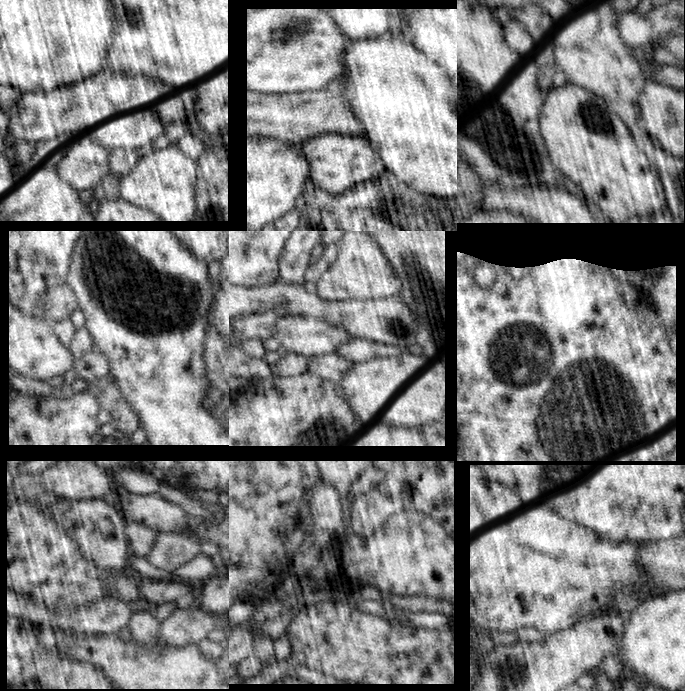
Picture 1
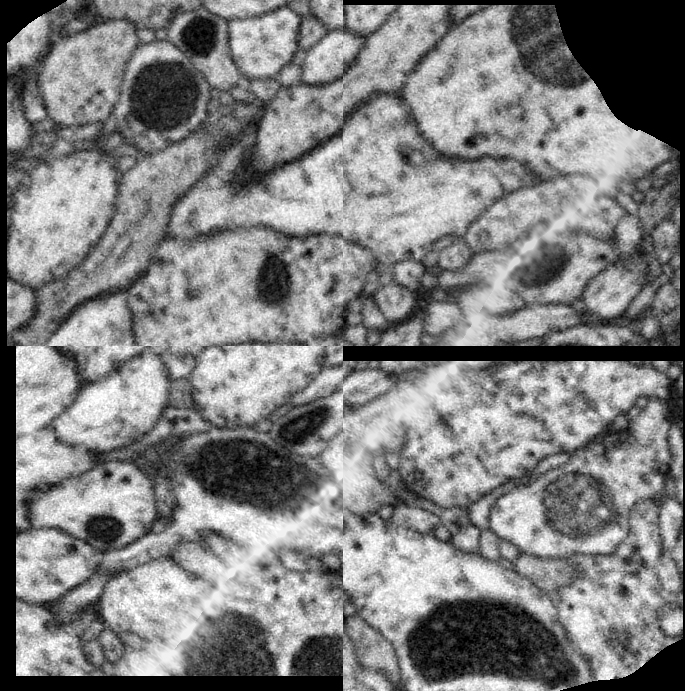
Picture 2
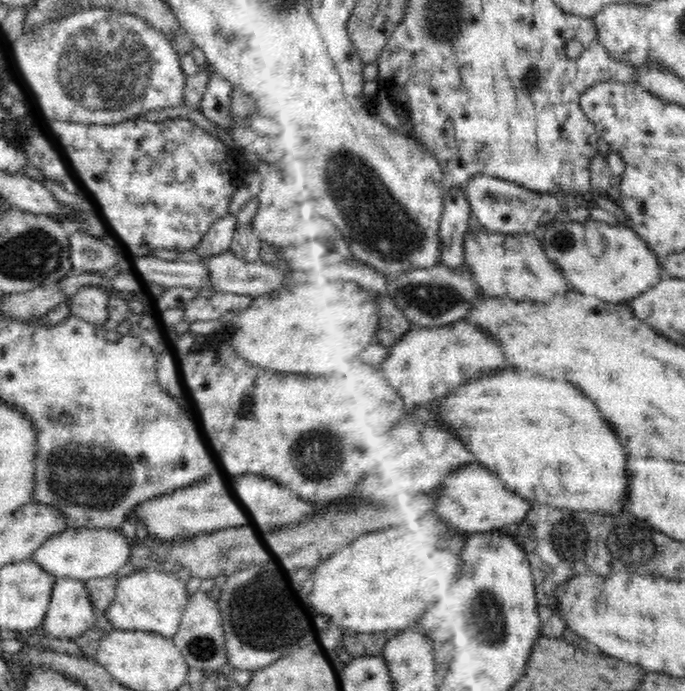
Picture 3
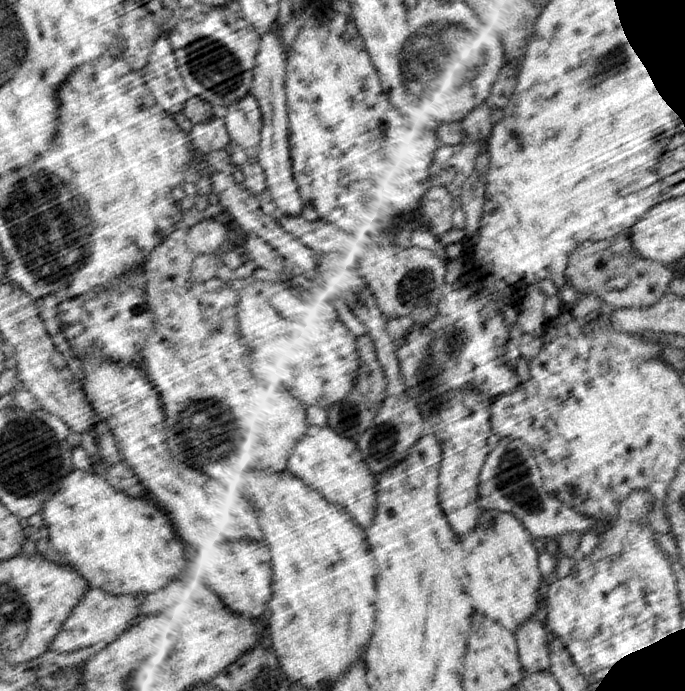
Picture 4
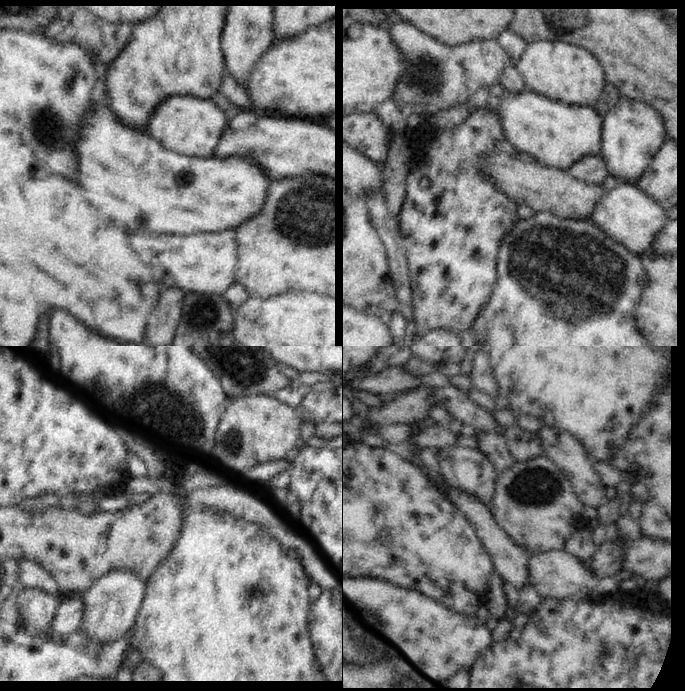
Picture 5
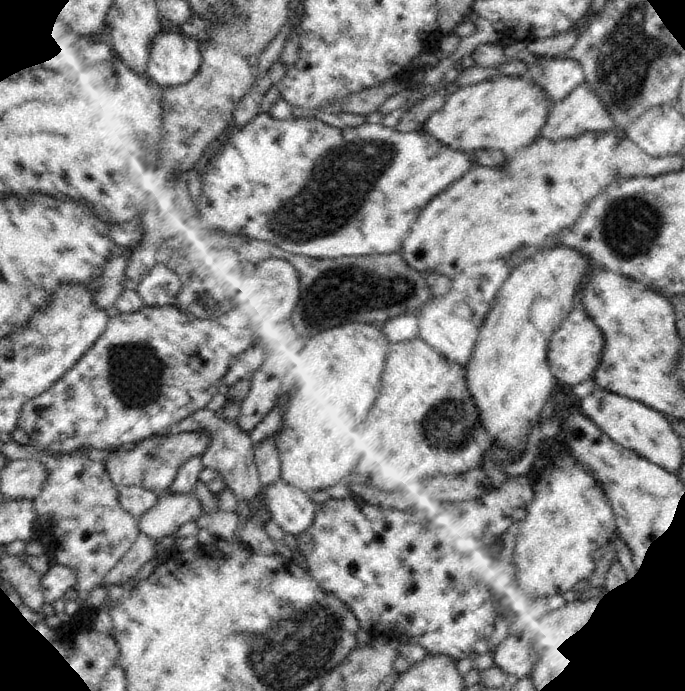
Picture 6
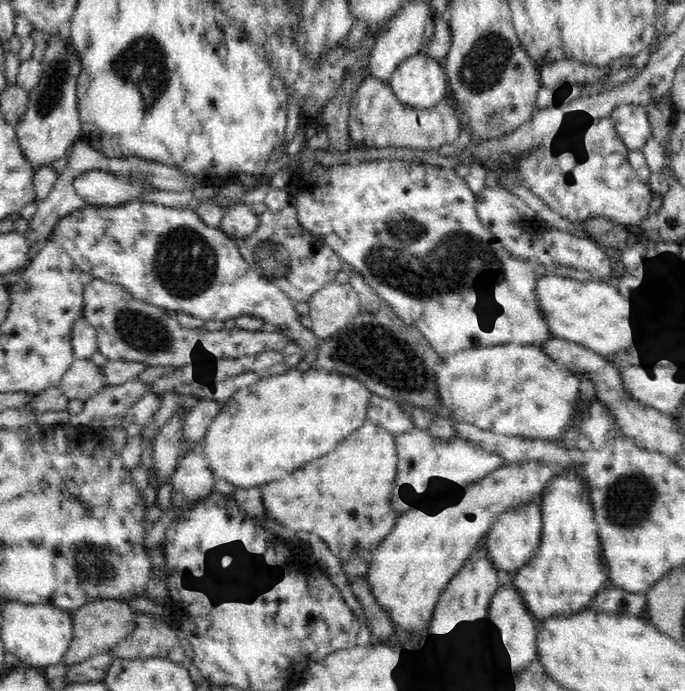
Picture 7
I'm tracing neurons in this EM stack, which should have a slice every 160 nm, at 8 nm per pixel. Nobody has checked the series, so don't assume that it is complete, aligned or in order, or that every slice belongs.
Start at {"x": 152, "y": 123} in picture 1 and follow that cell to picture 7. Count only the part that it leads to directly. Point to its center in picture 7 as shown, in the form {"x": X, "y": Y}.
{"x": 39, "y": 635}

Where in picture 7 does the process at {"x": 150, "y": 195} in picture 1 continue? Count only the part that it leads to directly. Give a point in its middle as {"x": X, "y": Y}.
{"x": 156, "y": 690}

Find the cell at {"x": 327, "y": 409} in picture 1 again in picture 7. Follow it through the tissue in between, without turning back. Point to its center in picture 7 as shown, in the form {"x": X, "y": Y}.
{"x": 346, "y": 497}

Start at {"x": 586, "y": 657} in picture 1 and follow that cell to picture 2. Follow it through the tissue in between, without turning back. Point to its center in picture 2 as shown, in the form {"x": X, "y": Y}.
{"x": 163, "y": 97}

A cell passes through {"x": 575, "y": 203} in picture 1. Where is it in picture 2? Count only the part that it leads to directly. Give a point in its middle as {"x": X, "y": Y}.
{"x": 122, "y": 408}

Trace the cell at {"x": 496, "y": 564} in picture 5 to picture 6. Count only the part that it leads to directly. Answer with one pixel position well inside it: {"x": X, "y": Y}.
{"x": 25, "y": 479}

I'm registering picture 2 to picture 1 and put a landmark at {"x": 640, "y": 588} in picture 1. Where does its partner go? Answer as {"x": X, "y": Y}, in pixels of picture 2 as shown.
{"x": 114, "y": 250}

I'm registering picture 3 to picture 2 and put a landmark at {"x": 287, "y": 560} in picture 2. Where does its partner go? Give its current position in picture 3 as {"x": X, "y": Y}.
{"x": 416, "y": 123}

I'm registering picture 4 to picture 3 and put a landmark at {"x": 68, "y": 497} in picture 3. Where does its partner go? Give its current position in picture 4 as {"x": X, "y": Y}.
{"x": 34, "y": 221}

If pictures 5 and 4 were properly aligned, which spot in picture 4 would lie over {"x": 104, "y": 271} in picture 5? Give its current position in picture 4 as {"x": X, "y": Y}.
{"x": 385, "y": 513}

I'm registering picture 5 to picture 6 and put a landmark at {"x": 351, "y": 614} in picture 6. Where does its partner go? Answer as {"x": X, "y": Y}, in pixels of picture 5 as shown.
{"x": 523, "y": 229}

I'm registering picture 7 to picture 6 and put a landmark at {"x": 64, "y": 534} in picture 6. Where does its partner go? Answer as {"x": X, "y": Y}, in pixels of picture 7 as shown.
{"x": 14, "y": 316}

